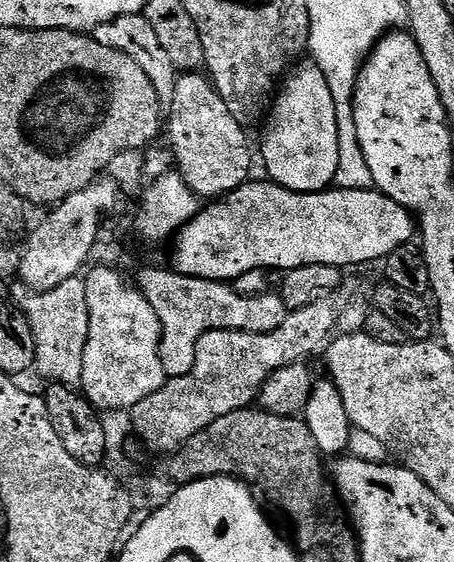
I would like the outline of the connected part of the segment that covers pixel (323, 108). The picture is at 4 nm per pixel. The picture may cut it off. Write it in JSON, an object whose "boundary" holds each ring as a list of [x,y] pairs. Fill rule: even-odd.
{"boundary":[[[310,60],[303,61],[300,61],[282,79],[283,87],[281,87],[281,82],[278,87],[279,95],[277,95],[277,90],[270,103],[269,113],[266,115],[266,118],[268,117],[267,127],[263,130],[263,166],[267,169],[266,177],[275,185],[284,186],[286,190],[292,190],[298,194],[315,194],[318,190],[328,189],[335,179],[335,169],[340,164],[337,154],[338,126],[335,123],[332,96],[321,68],[317,68],[315,63]]]}

